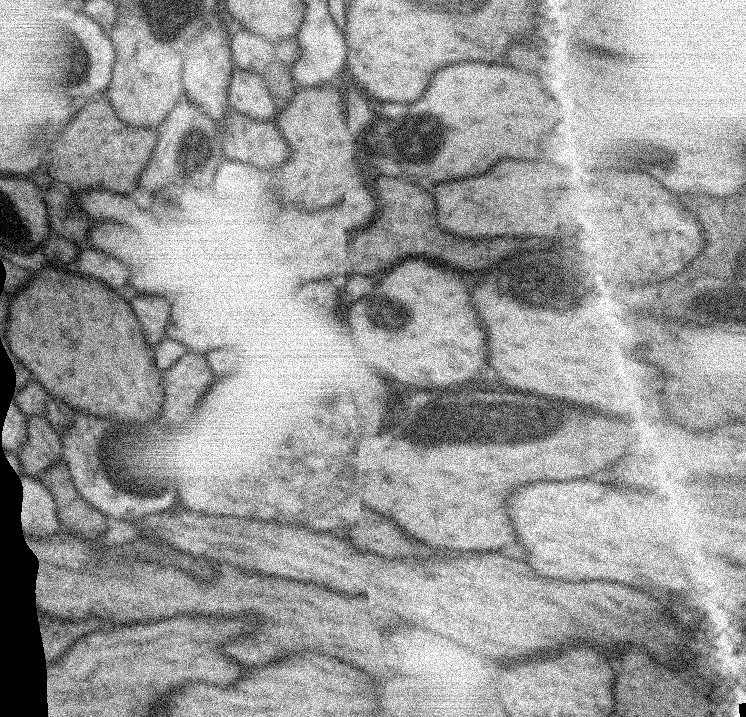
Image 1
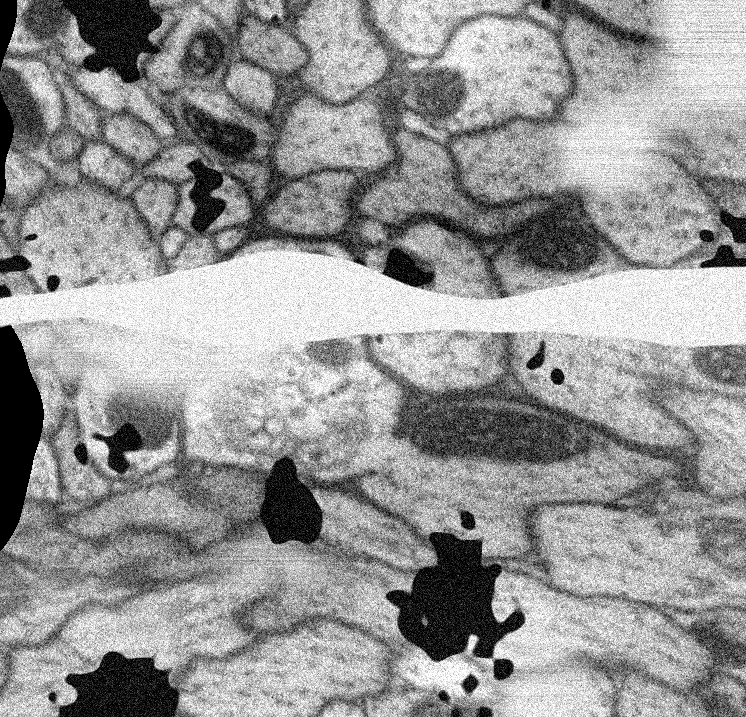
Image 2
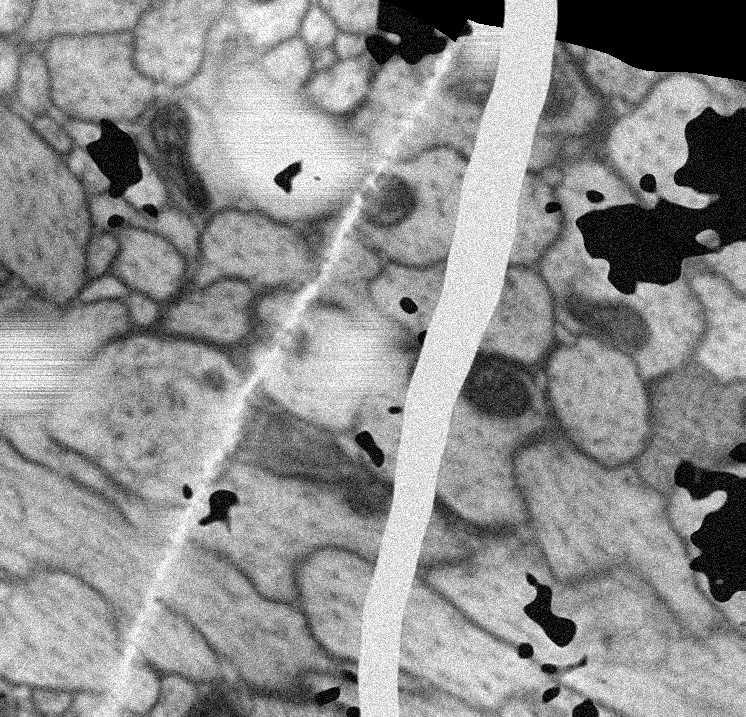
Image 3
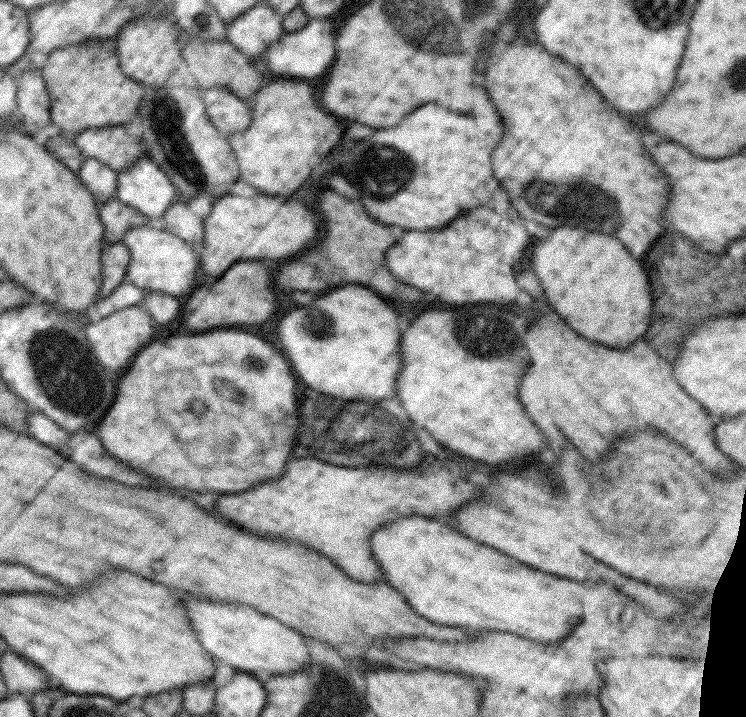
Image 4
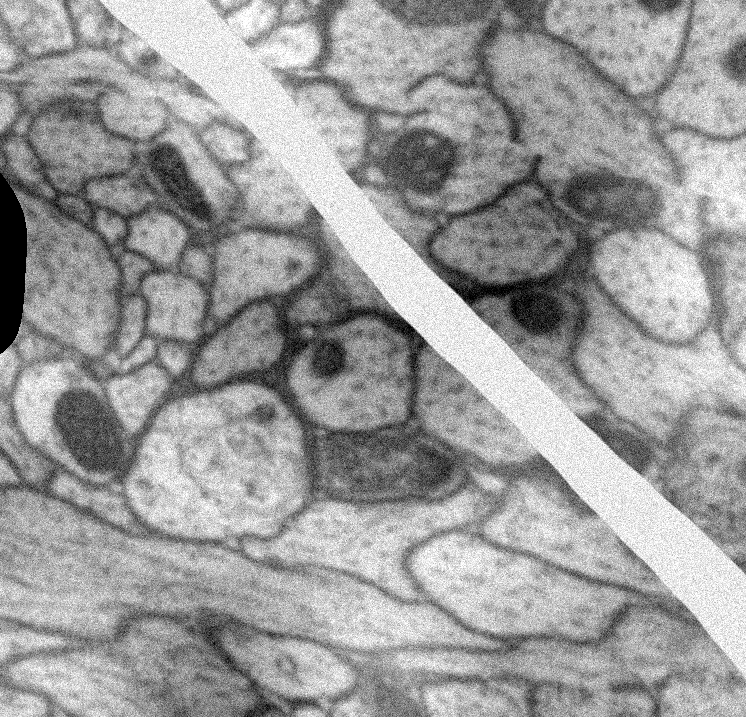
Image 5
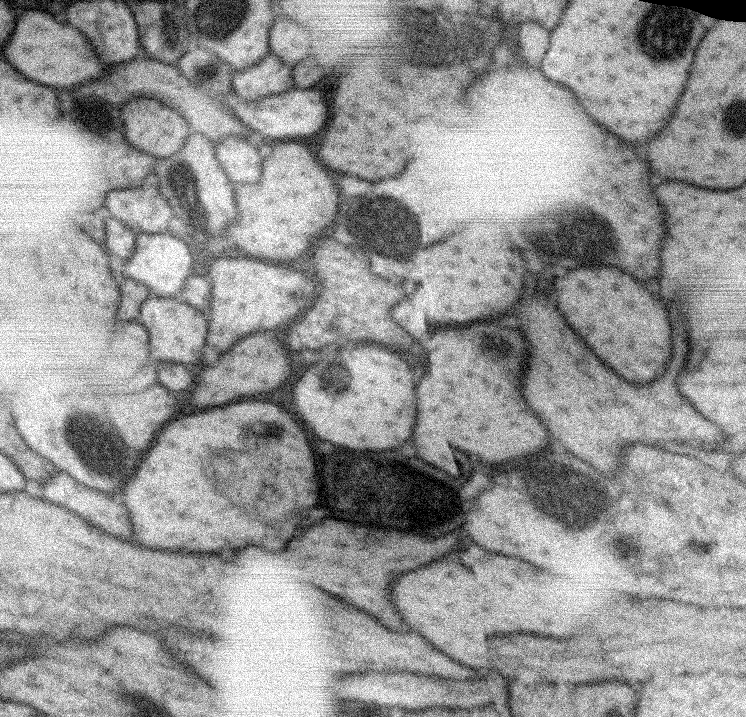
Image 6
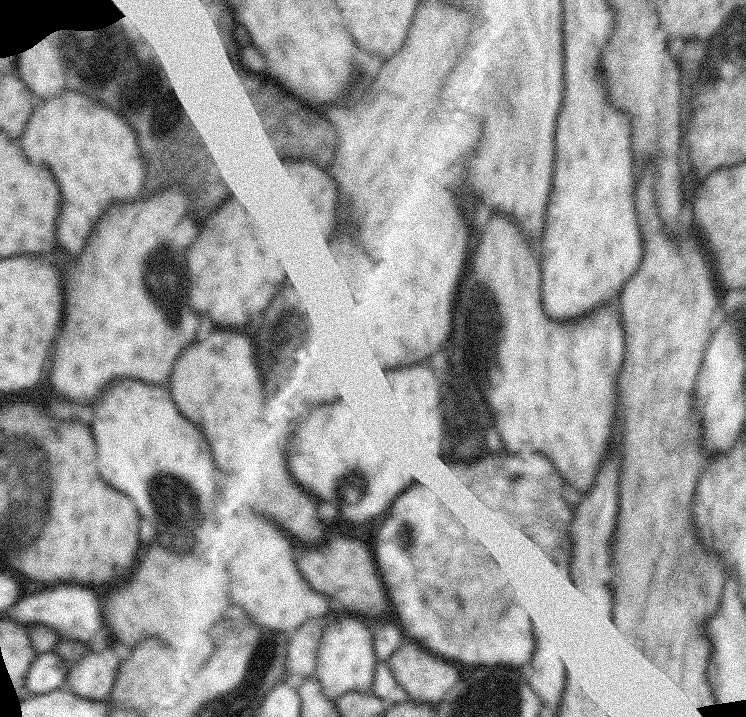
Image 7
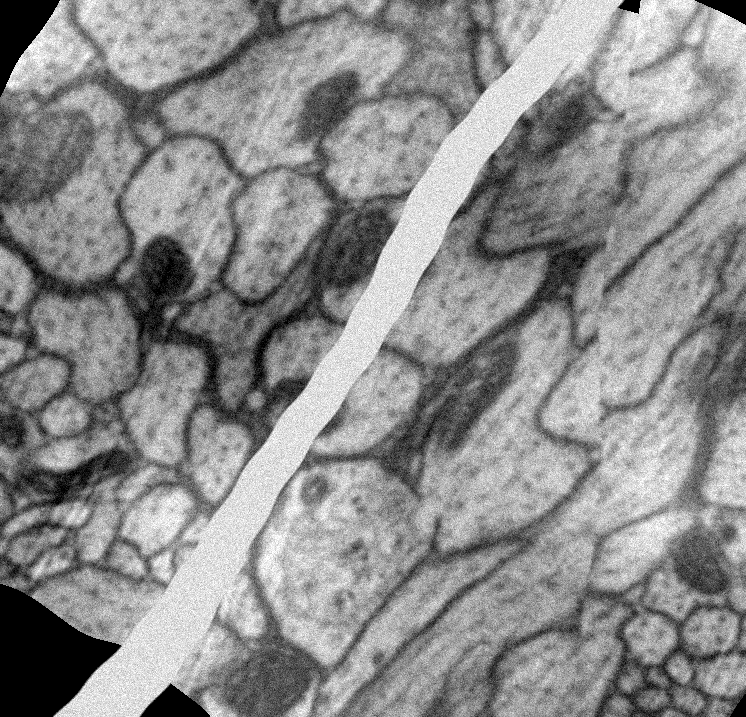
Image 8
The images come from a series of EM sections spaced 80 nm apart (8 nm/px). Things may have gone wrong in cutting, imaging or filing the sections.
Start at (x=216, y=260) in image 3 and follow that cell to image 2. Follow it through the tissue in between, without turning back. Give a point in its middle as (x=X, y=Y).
(x=319, y=136)

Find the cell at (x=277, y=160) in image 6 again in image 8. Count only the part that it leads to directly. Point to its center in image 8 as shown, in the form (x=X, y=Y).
(x=100, y=335)

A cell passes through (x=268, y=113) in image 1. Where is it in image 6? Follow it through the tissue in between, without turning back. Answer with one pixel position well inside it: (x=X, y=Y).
(x=271, y=77)

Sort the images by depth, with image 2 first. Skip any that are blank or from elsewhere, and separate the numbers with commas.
2, 1, 8, 7, 3, 4, 5, 6

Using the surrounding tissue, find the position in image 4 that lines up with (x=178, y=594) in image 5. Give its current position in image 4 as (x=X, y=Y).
(x=135, y=543)

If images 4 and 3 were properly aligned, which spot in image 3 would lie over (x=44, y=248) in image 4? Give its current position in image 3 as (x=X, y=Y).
(x=31, y=224)

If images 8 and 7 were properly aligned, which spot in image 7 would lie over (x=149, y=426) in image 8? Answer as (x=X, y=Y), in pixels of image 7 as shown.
(x=269, y=597)

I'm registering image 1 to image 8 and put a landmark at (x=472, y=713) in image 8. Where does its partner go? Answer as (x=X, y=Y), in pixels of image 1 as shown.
(x=225, y=658)

